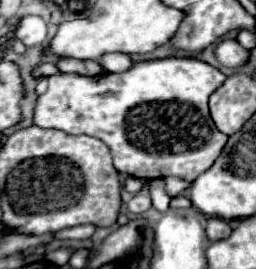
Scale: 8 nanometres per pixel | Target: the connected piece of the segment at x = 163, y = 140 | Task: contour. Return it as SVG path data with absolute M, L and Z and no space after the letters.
M181 57L139 61L125 73L109 73L105 77L61 73L49 77L47 93L37 99L35 125L101 139L113 151L113 165L121 173L139 179L159 179L175 175L185 181L195 181L201 173L205 173L205 169L213 165L227 143L227 135L215 127L207 105L209 97L223 85L225 79L227 77L219 69L211 67L205 61Z

